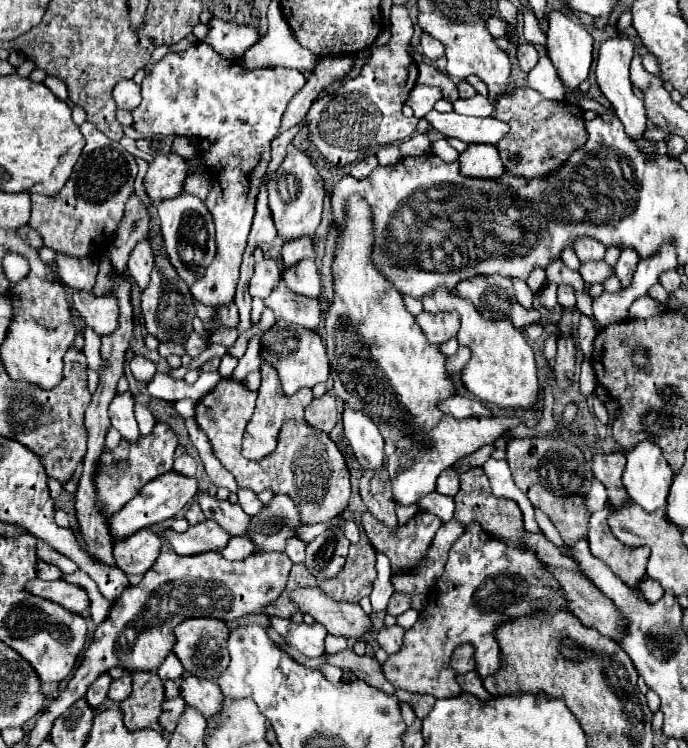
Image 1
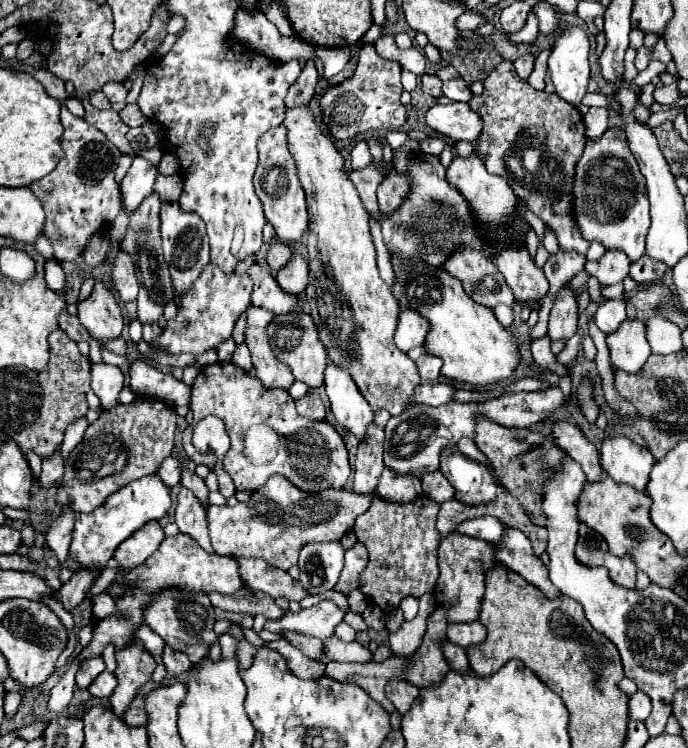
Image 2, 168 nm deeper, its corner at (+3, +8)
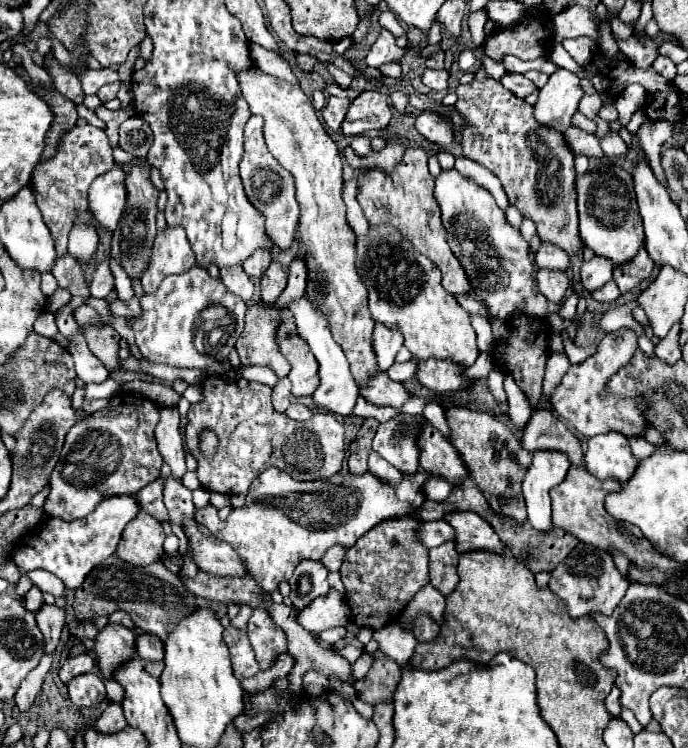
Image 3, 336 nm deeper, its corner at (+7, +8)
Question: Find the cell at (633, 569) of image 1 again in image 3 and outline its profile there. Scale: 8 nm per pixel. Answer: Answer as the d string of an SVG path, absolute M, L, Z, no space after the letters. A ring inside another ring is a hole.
M578 543L570 551L570 555L550 575L552 577L550 577L548 587L556 595L566 599L566 605L570 607L570 617L574 619L588 615L590 611L600 611L604 615L610 615L630 585L616 569L612 555L590 543Z

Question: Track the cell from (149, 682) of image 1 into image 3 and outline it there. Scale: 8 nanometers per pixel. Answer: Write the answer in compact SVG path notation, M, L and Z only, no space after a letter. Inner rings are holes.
M106 625L96 635L94 651L100 657L102 675L114 679L116 669L136 655L136 633L122 625Z

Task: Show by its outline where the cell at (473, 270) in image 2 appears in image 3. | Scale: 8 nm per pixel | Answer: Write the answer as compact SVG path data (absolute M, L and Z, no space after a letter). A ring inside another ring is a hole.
M408 147L402 163L388 175L380 169L370 169L358 185L358 201L364 209L370 225L392 225L408 239L416 251L426 255L442 271L442 285L452 295L468 295L472 291L472 281L464 267L450 251L448 231L442 223L440 205L434 199L434 177L428 171L428 155L420 147Z

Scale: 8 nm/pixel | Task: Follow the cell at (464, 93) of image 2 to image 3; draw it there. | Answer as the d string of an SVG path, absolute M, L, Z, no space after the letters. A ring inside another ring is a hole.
M426 69L422 75L424 85L428 85L434 91L446 91L448 89L448 79L450 73L448 71L434 71L434 69Z

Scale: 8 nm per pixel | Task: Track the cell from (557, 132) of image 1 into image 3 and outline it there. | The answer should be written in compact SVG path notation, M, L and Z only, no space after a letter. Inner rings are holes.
M478 69L474 81L468 85L458 85L456 111L464 117L462 129L462 151L468 159L490 169L500 181L510 199L510 205L518 207L520 213L536 223L538 235L544 243L558 245L570 257L582 251L582 239L578 233L578 211L576 211L576 171L574 171L574 153L566 145L566 139L560 131L550 129L534 119L534 105L526 103L502 87L500 81L486 75L484 69Z

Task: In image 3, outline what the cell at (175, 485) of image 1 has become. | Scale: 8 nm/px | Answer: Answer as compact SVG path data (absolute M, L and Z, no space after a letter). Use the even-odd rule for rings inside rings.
M112 495L98 503L98 507L86 519L76 519L70 523L54 517L48 519L40 531L24 537L24 541L14 549L12 559L22 571L46 569L60 577L68 589L78 589L98 563L114 555L126 523L130 523L138 513L140 503L136 495Z

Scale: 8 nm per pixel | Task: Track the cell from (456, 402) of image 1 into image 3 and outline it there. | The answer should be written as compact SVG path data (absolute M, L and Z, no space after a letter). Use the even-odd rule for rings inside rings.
M378 373L378 377L370 379L370 387L366 387L366 391L360 391L360 395L370 403L388 405L396 409L414 397L402 383L392 381L388 373Z

